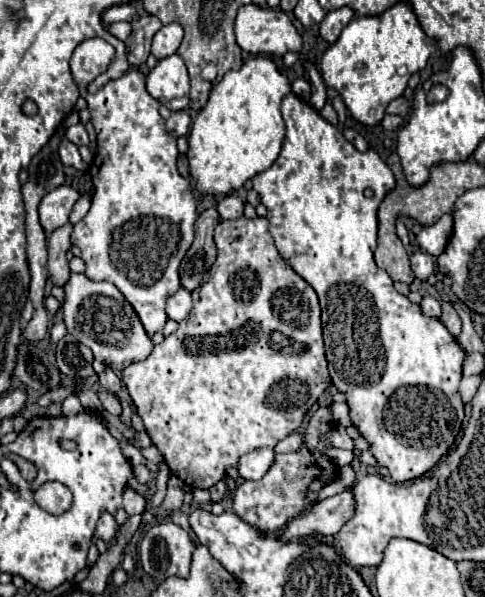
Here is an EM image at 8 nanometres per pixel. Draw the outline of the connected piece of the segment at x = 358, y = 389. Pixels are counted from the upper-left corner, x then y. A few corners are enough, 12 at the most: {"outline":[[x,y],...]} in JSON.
{"outline":[[312,105],[252,179],[332,383],[396,483],[454,443],[464,351],[374,263],[394,175]]}

